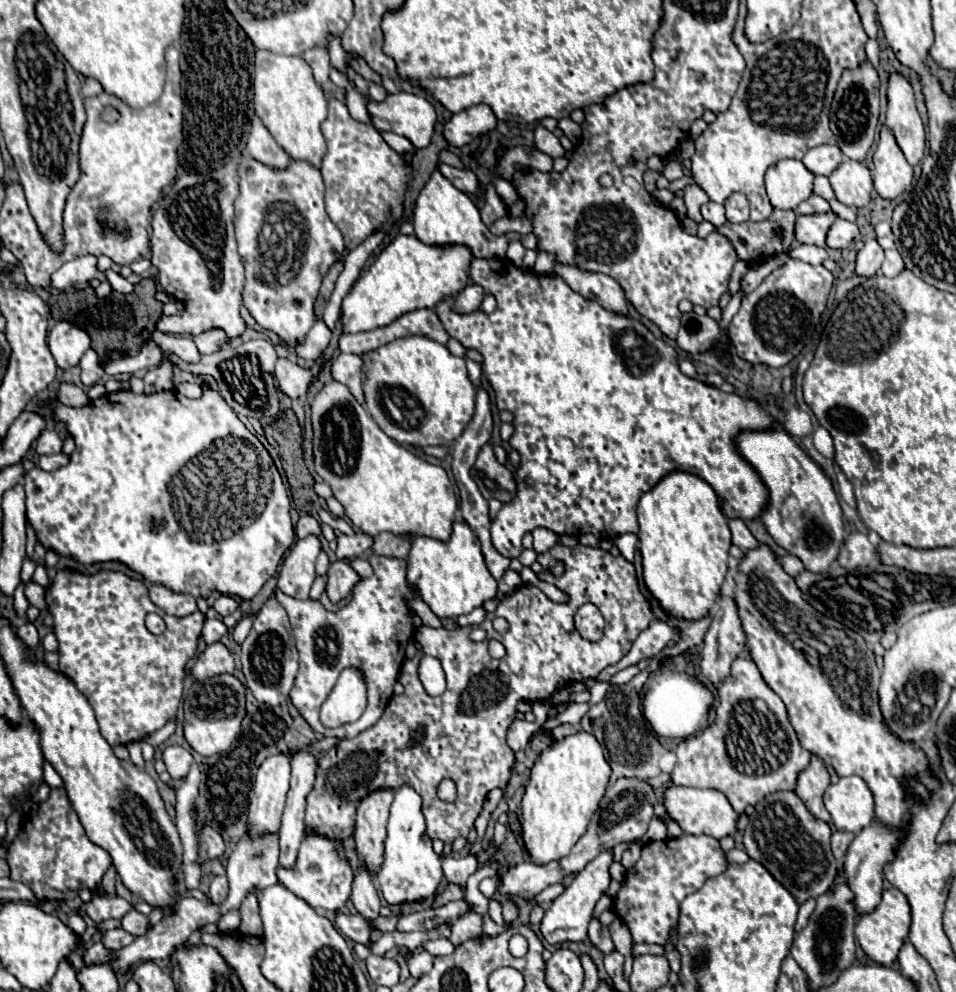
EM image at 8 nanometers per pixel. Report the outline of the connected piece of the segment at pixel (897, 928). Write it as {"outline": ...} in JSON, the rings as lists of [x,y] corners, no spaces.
{"outline":[[[886,889],[882,893],[880,905],[872,913],[862,915],[856,923],[856,937],[864,953],[872,961],[886,967],[898,961],[898,953],[908,939],[908,931],[910,931],[910,905],[908,905],[908,899],[904,899],[904,895],[898,889]]]}

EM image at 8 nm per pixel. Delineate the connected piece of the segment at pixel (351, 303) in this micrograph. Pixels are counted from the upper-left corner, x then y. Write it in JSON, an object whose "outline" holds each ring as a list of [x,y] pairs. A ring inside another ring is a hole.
{"outline":[[[398,235],[394,241],[390,241],[380,257],[360,273],[360,277],[354,281],[350,287],[348,295],[342,301],[342,333],[362,333],[362,331],[372,331],[378,327],[386,327],[394,323],[398,317],[404,313],[416,311],[416,309],[434,309],[434,305],[446,297],[454,297],[458,291],[462,291],[468,283],[468,267],[472,261],[472,253],[466,247],[432,247],[420,243],[414,235]]]}

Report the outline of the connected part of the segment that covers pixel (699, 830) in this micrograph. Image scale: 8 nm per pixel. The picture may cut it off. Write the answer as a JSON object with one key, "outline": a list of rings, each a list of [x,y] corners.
{"outline":[[[666,787],[664,789],[664,807],[672,821],[680,825],[686,835],[710,835],[714,839],[722,839],[726,835],[734,835],[738,815],[732,811],[728,799],[712,789],[692,789],[692,787]]]}

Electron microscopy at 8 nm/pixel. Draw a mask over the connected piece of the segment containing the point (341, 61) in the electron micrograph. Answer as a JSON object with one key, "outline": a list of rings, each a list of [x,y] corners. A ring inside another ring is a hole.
{"outline":[[[330,37],[328,39],[328,53],[330,53],[330,63],[336,69],[346,69],[346,51],[340,45],[340,37]]]}

